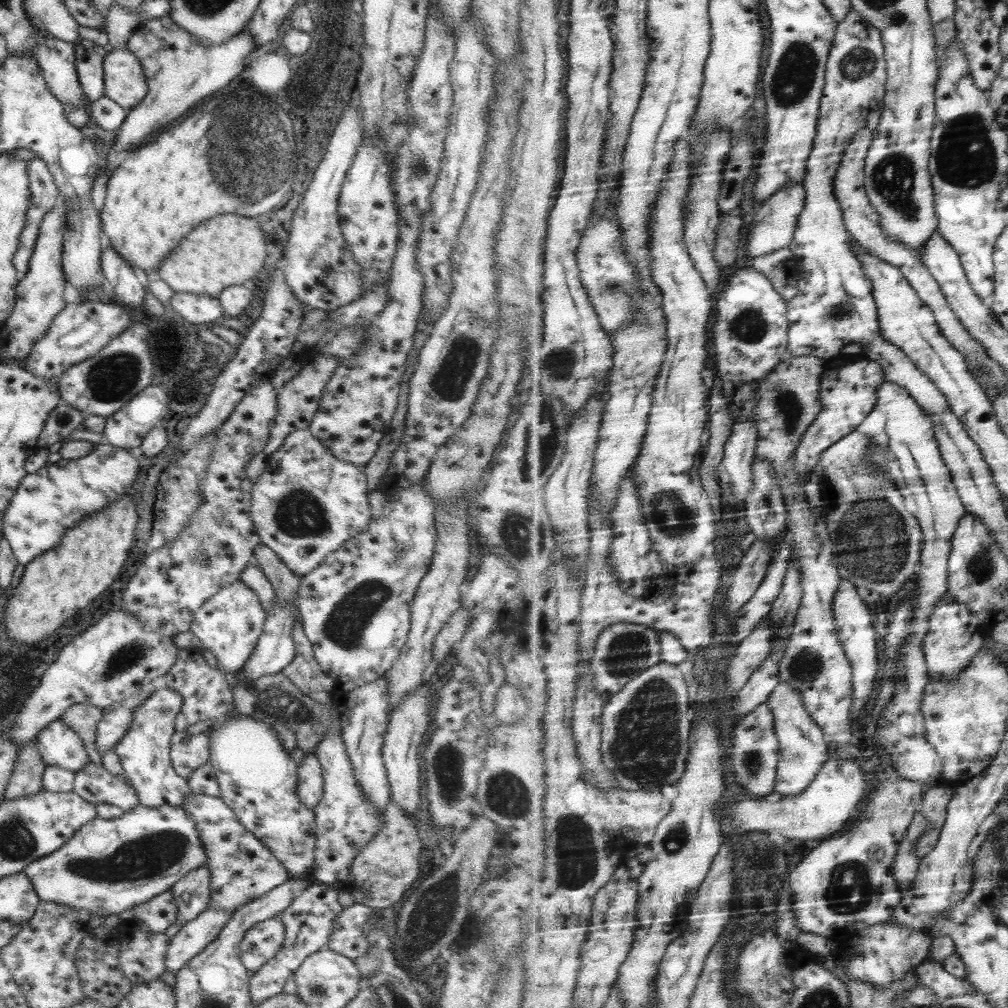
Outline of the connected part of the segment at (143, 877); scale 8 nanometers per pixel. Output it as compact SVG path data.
M138 803L121 817L96 817L83 824L58 850L41 856L23 870L42 901L62 904L72 911L85 911L92 916L120 915L153 897L171 891L172 886L192 869L206 865L208 855L196 831L196 821L182 807L170 805L148 808Z

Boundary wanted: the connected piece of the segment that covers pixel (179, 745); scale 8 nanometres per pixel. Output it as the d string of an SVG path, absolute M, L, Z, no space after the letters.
M174 731L170 745L170 762L176 774L188 779L188 776L209 761L210 739L208 732L198 735L188 731Z

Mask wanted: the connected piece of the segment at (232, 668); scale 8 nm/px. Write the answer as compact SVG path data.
M241 580L223 585L212 598L206 600L194 613L190 630L200 638L201 646L214 654L223 677L236 674L248 662L263 630L265 620L264 608L256 593Z

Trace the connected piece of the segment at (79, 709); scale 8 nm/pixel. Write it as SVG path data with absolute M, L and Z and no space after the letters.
M88 703L73 704L59 718L82 738L90 760L94 764L100 764L101 754L96 749L94 742L97 735L98 721L102 719L102 708Z

